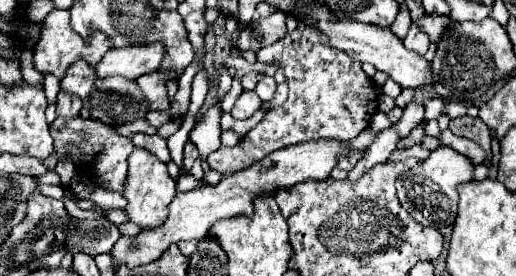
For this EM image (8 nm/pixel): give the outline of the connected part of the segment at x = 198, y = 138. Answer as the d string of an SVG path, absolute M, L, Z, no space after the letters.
M221 99L203 115L203 119L189 133L189 139L197 145L203 159L209 153L213 153L221 147L221 141L219 141L219 135L221 135L221 127L219 127L221 107L219 107L219 103L221 103Z

